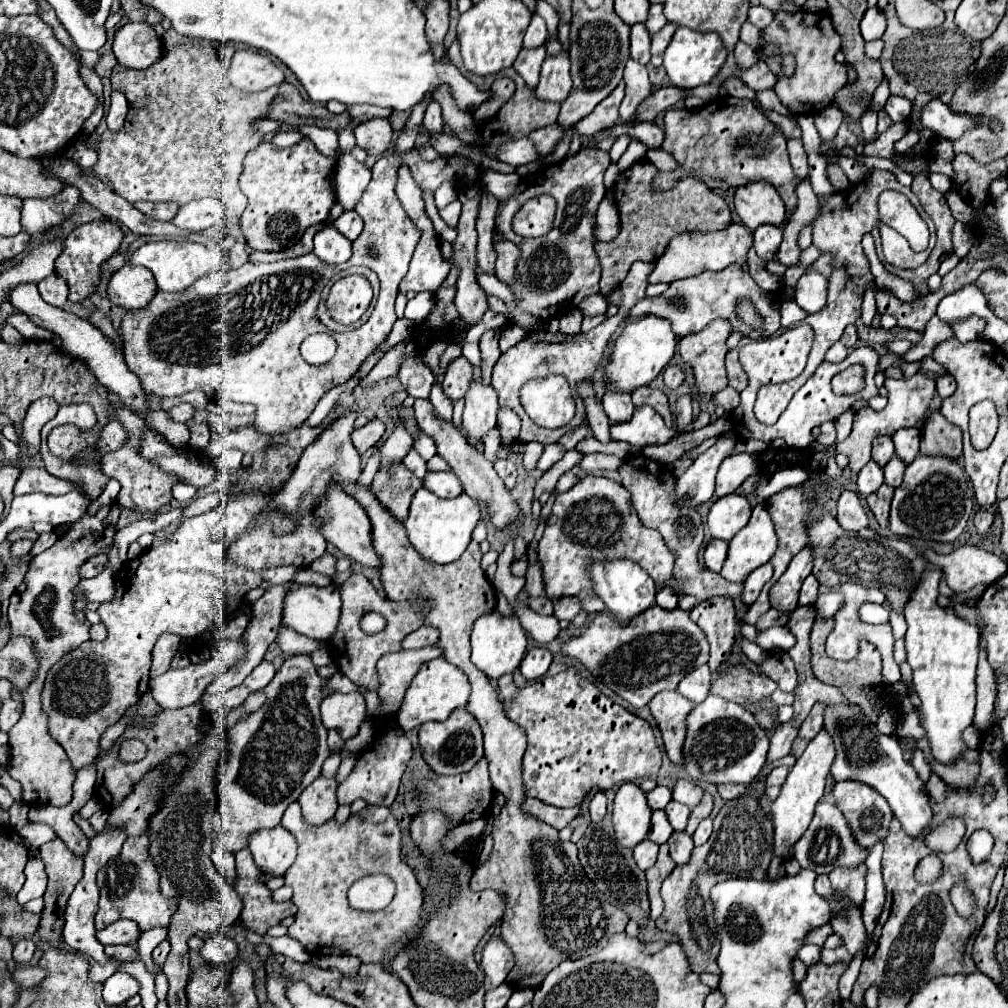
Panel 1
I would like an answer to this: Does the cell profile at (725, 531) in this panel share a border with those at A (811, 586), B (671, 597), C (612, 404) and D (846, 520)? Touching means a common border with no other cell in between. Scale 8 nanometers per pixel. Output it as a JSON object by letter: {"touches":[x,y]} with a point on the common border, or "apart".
{"A":"apart","B":"apart","C":"apart","D":"apart"}

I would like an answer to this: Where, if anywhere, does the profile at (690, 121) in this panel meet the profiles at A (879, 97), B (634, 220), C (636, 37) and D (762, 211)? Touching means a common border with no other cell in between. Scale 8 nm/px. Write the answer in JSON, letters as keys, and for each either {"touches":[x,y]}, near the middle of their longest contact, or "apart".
{"A":"apart","B":{"touches":[672,187]},"C":"apart","D":{"touches":[775,189]}}

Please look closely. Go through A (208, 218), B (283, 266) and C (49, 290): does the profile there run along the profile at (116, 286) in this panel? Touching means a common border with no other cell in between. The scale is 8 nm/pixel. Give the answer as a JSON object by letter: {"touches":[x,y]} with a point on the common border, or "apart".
{"A":"apart","B":{"touches":[146,305]},"C":"apart"}

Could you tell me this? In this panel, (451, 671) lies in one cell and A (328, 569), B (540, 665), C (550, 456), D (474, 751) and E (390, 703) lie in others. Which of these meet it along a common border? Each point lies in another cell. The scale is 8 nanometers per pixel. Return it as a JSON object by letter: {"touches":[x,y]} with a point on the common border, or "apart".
{"A":"apart","B":"apart","C":"apart","D":{"touches":[444,719]},"E":{"touches":[411,682]}}

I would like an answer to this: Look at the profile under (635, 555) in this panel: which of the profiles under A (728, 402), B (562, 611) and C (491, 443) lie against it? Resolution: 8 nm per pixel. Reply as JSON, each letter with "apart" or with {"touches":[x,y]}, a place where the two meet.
{"A":"apart","B":{"touches":[564,597]},"C":"apart"}

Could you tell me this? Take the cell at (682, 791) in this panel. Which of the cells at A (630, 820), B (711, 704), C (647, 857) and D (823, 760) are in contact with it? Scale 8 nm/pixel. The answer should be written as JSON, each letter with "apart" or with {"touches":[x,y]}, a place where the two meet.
{"A":"apart","B":{"touches":[694,780]},"C":"apart","D":"apart"}

